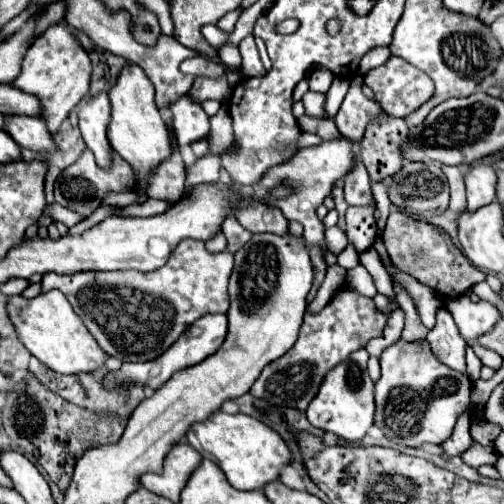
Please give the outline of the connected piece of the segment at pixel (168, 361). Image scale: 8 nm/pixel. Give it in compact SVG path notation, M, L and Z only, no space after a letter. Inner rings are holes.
M206 314L206 316L198 318L194 324L190 324L186 328L186 332L166 352L162 352L158 358L154 358L150 362L142 362L142 364L122 364L120 370L108 374L108 382L104 382L104 384L106 386L120 386L122 382L140 382L140 384L160 388L174 372L184 370L184 368L194 366L194 364L200 364L202 360L212 356L222 346L224 338L226 338L226 332L228 332L226 314Z

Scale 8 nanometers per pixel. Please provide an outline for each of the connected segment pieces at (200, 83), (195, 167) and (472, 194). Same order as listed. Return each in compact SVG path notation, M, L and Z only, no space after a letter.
M226 76L218 80L196 78L196 82L190 88L190 98L198 104L202 104L204 100L222 100L228 94L230 94L230 86L226 84Z
M204 156L196 160L192 166L186 166L186 184L200 186L200 184L214 184L220 180L222 164L218 156Z
M476 164L468 166L462 172L464 184L466 184L466 198L468 198L468 210L476 210L480 206L486 206L496 200L494 188L496 188L496 172L488 164Z

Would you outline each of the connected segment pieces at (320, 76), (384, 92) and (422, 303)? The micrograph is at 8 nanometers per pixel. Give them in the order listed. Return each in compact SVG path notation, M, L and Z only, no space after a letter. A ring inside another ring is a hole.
M316 68L316 70L310 74L308 84L310 84L310 90L312 90L312 92L320 92L320 94L324 94L324 92L328 92L332 80L334 80L334 74L332 74L330 70Z
M390 56L390 60L374 70L370 70L364 76L364 84L368 88L372 88L374 92L374 100L392 116L398 118L406 118L408 114L412 114L412 110L418 110L432 94L430 94L430 78L426 74L422 74L418 68L414 68L412 64L408 64L404 58L398 56Z
M378 238L378 242L376 242L376 250L378 250L380 256L388 262L388 268L392 268L392 270L396 272L398 282L412 294L412 298L414 298L414 302L416 302L416 308L418 308L418 312L420 312L422 324L430 330L430 328L436 324L436 310L440 308L440 300L436 298L436 294L432 294L432 290L428 290L428 286L416 282L412 276L400 274L400 270L396 270L396 268L390 264L390 258L386 256L386 250L384 250L382 242L380 242L380 238Z

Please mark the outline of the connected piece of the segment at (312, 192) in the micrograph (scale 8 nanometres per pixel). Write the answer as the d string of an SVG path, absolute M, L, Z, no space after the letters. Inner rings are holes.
M342 136L338 140L328 140L308 150L300 150L290 160L266 170L266 174L252 186L252 196L266 206L280 208L286 220L298 220L304 226L304 240L308 248L314 244L324 246L324 224L318 220L316 208L332 192L332 184L350 172L354 156L356 156L356 148L358 144ZM280 184L292 188L292 194L288 194L286 198L270 198L270 190L274 190Z

